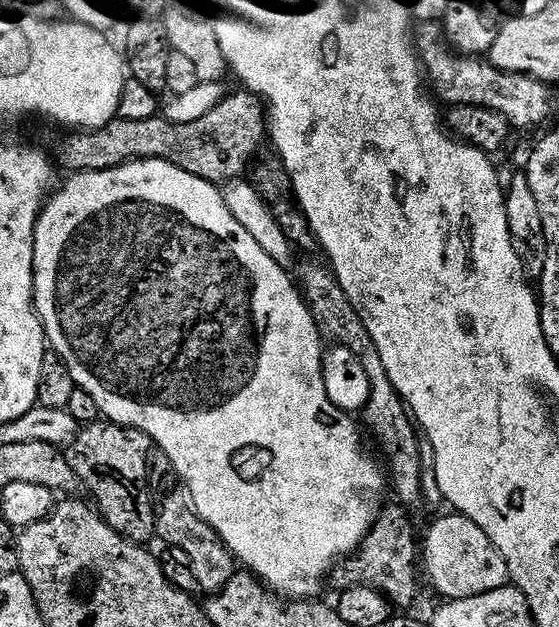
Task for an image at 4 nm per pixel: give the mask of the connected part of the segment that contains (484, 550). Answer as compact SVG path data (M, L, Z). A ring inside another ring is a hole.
M454 511L437 518L428 527L427 534L424 537L422 534L421 561L427 564L427 577L443 599L481 595L481 591L493 591L509 581L505 559L493 547L489 535L477 523Z

